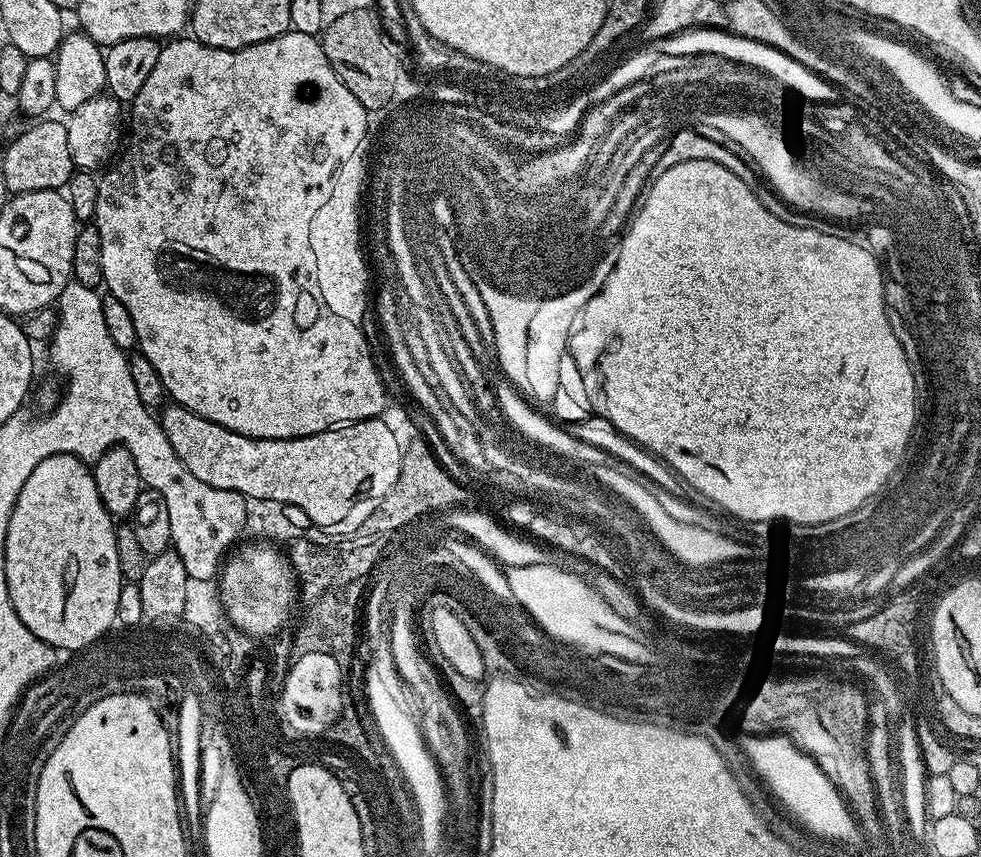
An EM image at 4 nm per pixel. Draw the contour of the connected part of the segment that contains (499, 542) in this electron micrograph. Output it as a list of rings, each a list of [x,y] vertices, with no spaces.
[[[452,510],[447,513],[447,527],[453,533],[461,532],[461,537],[467,538],[473,545],[479,546],[496,562],[505,569],[512,567],[532,567],[532,566],[554,566],[566,570],[566,574],[574,574],[582,578],[585,583],[597,592],[599,588],[606,590],[605,602],[618,614],[622,619],[634,619],[638,614],[638,598],[635,593],[624,585],[616,577],[612,577],[606,570],[600,569],[592,564],[586,557],[580,557],[578,554],[567,552],[566,549],[553,546],[545,546],[527,535],[515,536],[512,532],[507,532],[505,525],[495,516],[487,511],[481,512],[462,512],[466,510]]]

